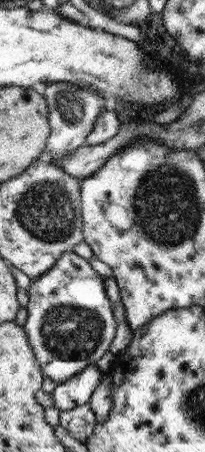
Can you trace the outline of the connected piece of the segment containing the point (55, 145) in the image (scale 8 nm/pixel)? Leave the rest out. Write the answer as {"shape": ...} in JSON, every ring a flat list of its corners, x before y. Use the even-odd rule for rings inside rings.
{"shape":[[69,82,46,83,43,96,50,107,51,136,48,137,42,158,61,168,62,158,86,146,87,136,91,133,90,128,95,128,97,118,103,110,112,107,112,102,94,91]]}

